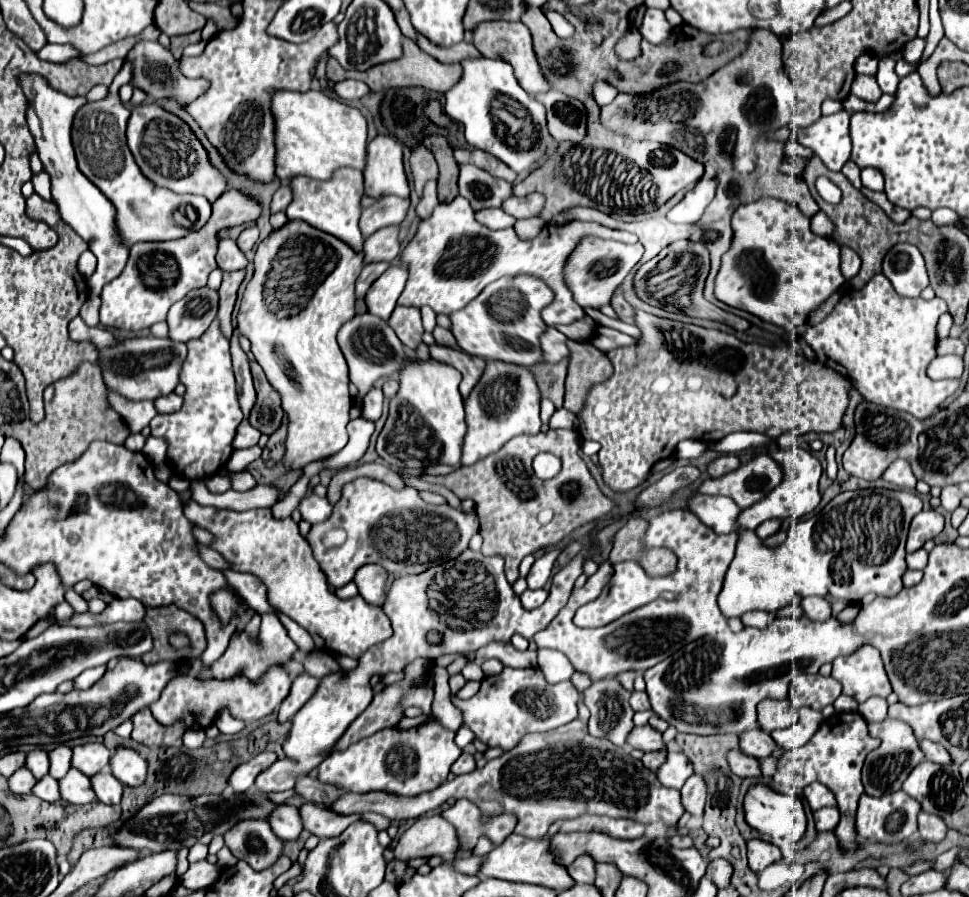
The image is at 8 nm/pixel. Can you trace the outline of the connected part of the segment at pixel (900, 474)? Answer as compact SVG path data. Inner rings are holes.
M901 458L897 462L891 462L891 466L883 472L883 480L903 488L903 490L915 490L915 476L911 474L911 466L907 466L907 462L903 462Z

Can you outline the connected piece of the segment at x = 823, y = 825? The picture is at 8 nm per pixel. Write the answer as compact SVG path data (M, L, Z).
M819 808L813 812L813 818L815 818L815 828L817 830L833 830L837 826L837 820L839 820L839 812L837 808Z

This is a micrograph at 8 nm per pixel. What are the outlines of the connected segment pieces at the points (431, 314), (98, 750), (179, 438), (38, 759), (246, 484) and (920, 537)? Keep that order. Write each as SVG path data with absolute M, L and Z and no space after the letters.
M428 306L421 307L420 311L422 315L422 322L423 322L424 330L426 332L432 333L435 326L437 325L436 313Z
M99 742L79 744L79 746L73 746L71 766L91 776L91 774L97 774L99 770L109 770L109 758L111 758L111 750Z
M211 324L199 338L187 342L187 358L181 364L179 382L185 386L183 408L151 420L151 436L167 442L167 462L185 480L205 480L219 472L233 452L233 438L243 420L237 402L237 388L231 366L229 342L219 334L219 324Z
M31 750L27 752L27 758L25 758L25 766L31 770L31 774L35 778L41 778L43 774L47 774L47 752L45 750Z
M223 468L223 474L231 480L231 488L233 490L239 490L239 492L245 492L245 490L251 490L255 486L255 478L243 470L243 472L229 472Z
M929 508L929 510L921 510L913 520L911 520L911 526L909 526L909 534L907 534L907 546L905 550L911 554L915 550L919 550L927 540L935 538L941 530L943 530L943 516Z

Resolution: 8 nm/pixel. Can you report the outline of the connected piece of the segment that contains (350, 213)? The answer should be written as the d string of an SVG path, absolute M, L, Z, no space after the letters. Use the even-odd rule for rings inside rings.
M337 168L331 180L313 180L307 176L295 176L289 180L289 188L293 192L293 200L287 206L285 214L289 220L303 220L335 238L347 242L355 250L363 248L363 236L359 230L359 214L361 214L361 194L363 194L363 174L353 168Z

